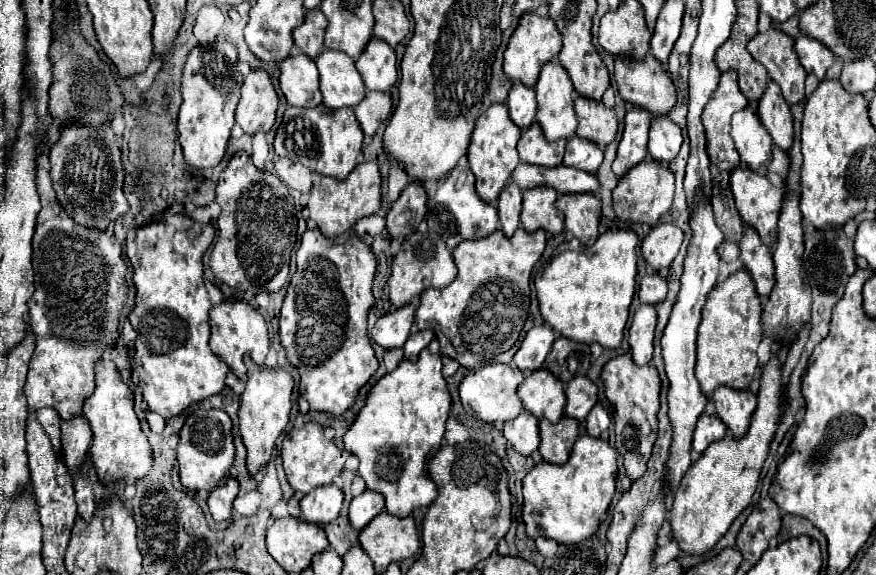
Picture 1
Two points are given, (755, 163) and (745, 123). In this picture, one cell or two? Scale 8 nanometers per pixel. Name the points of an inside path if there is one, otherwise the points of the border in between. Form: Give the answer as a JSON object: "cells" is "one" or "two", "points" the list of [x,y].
{"cells":"one","points":[[751,143]]}

